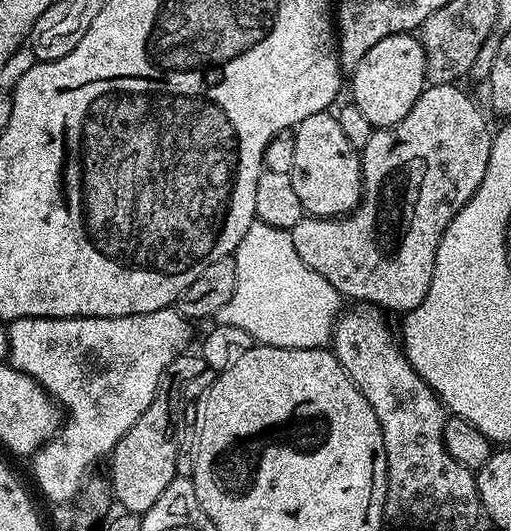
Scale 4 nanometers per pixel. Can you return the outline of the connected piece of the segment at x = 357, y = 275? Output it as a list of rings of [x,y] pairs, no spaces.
[[[429,84],[419,94],[415,106],[411,106],[411,110],[407,110],[407,114],[398,124],[394,124],[392,128],[376,129],[371,134],[371,142],[367,142],[367,146],[360,149],[361,203],[352,212],[340,218],[322,218],[306,214],[291,229],[299,258],[303,258],[305,265],[311,270],[315,270],[315,274],[327,278],[327,282],[331,282],[331,286],[335,286],[335,290],[341,293],[342,297],[349,299],[350,296],[350,301],[376,304],[378,308],[388,310],[390,313],[393,311],[404,314],[415,310],[415,306],[419,306],[419,302],[423,302],[423,298],[427,298],[427,290],[431,286],[431,278],[435,274],[435,254],[439,250],[439,242],[443,238],[451,218],[455,218],[455,214],[459,214],[459,210],[463,210],[463,206],[472,198],[475,190],[479,190],[479,182],[483,182],[483,174],[487,174],[487,162],[491,158],[493,137],[494,133],[491,128],[489,132],[489,124],[485,121],[484,114],[477,109],[476,102],[461,89],[461,86],[457,84]]]

